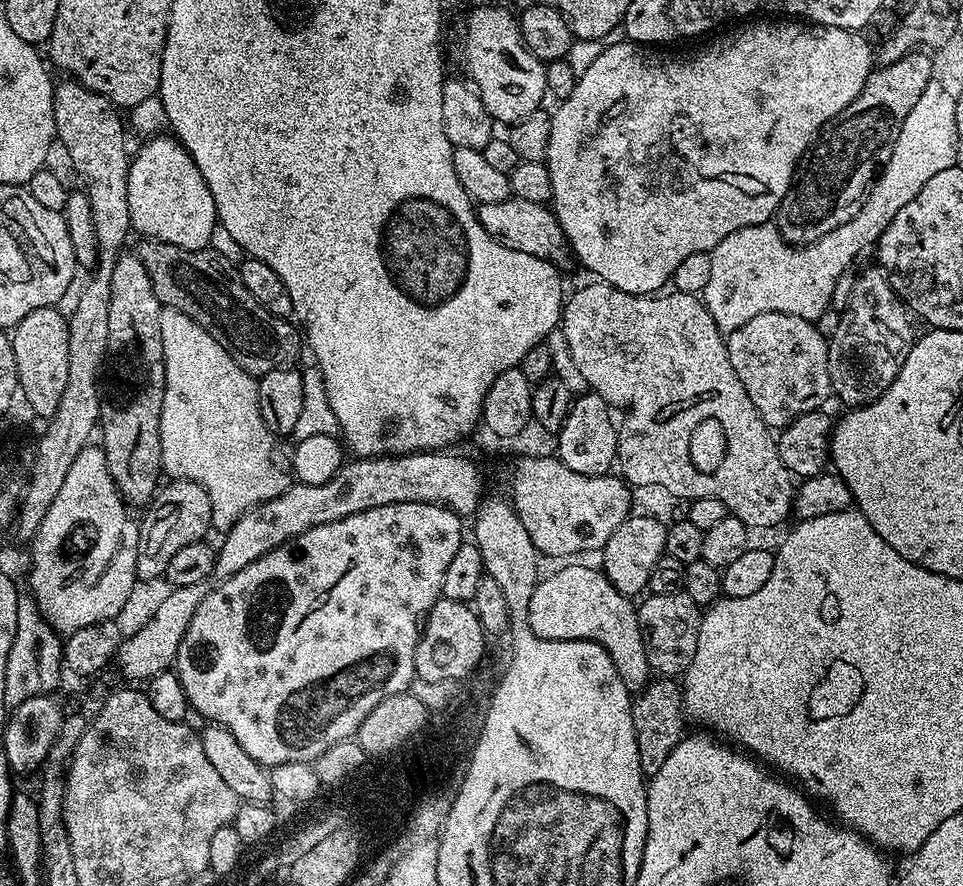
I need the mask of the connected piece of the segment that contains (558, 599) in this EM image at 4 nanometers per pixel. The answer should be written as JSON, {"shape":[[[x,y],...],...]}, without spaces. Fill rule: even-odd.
{"shape":[[[568,562],[565,568],[557,570],[553,576],[545,575],[537,583],[534,594],[530,598],[529,622],[536,636],[547,640],[589,640],[606,650],[622,678],[622,682],[628,687],[629,693],[635,694],[641,688],[648,685],[650,669],[646,658],[646,646],[642,642],[642,630],[636,617],[637,605],[629,597],[619,592],[608,581],[599,567],[587,568],[580,562]]]}

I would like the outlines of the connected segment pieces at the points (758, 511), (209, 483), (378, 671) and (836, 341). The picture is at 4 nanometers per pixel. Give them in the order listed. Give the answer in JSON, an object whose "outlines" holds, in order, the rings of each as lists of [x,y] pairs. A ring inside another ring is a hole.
{"outlines":[[[[611,282],[596,283],[600,284],[588,284],[585,288],[578,289],[569,300],[567,297],[563,301],[559,322],[562,331],[551,332],[546,343],[550,350],[555,379],[566,382],[566,386],[574,394],[587,393],[591,389],[613,409],[621,408],[624,411],[624,417],[618,420],[615,457],[618,466],[620,464],[621,470],[619,469],[619,471],[622,473],[623,479],[629,485],[637,484],[640,488],[664,487],[672,496],[684,496],[685,501],[694,500],[698,496],[718,498],[728,507],[729,513],[737,516],[750,530],[772,528],[775,524],[782,523],[787,516],[790,516],[794,508],[794,477],[778,454],[773,433],[758,414],[754,402],[750,402],[750,398],[746,394],[746,386],[742,386],[742,382],[738,382],[738,374],[734,374],[734,366],[730,366],[725,333],[721,332],[720,327],[714,322],[703,299],[699,295],[682,293],[677,290],[670,291],[669,296],[664,296],[665,294],[635,296],[620,288],[615,288]]],[[[161,307],[162,354],[164,355],[164,397],[160,415],[160,466],[163,475],[189,480],[202,486],[210,498],[212,528],[228,532],[236,520],[252,508],[278,498],[290,486],[290,476],[272,461],[274,437],[258,410],[258,380],[251,376],[194,318],[182,310]]],[[[398,502],[390,506],[374,506],[374,510],[362,510],[358,514],[350,514],[346,518],[342,518],[338,522],[326,522],[322,526],[314,526],[310,530],[306,530],[302,534],[298,534],[293,540],[287,540],[284,544],[280,544],[277,548],[270,549],[264,556],[258,557],[256,561],[250,562],[242,570],[232,576],[225,576],[219,581],[213,592],[205,591],[203,600],[194,610],[194,616],[190,618],[190,626],[186,626],[186,638],[182,638],[182,646],[178,646],[178,654],[174,661],[174,671],[177,678],[182,682],[182,690],[186,690],[186,698],[190,705],[191,711],[196,712],[200,716],[205,716],[205,721],[221,724],[226,730],[230,730],[230,734],[234,734],[234,738],[238,738],[238,746],[242,746],[242,750],[246,750],[246,754],[250,754],[250,758],[254,758],[261,766],[273,766],[286,762],[302,762],[303,764],[312,764],[326,750],[330,750],[330,746],[334,746],[334,742],[342,742],[349,738],[355,737],[360,731],[362,722],[366,718],[366,714],[370,714],[370,710],[374,710],[374,706],[378,706],[378,702],[382,702],[386,698],[390,698],[399,692],[407,692],[413,686],[416,680],[416,667],[414,666],[414,654],[416,653],[416,644],[420,640],[420,629],[422,621],[427,616],[436,601],[442,596],[442,578],[446,578],[446,566],[450,566],[450,562],[454,559],[454,553],[458,550],[458,546],[462,543],[460,536],[460,524],[462,518],[458,513],[452,512],[449,508],[444,508],[441,504],[427,504],[426,502]]],[[[873,266],[868,268],[852,284],[852,297],[848,300],[848,309],[840,316],[832,336],[828,340],[828,365],[830,366],[830,382],[832,395],[838,401],[848,404],[844,406],[859,406],[874,402],[887,390],[890,382],[898,378],[898,370],[902,370],[902,362],[910,354],[914,343],[912,324],[908,321],[910,312],[902,303],[896,291],[890,286],[888,276],[883,268]]]]}

